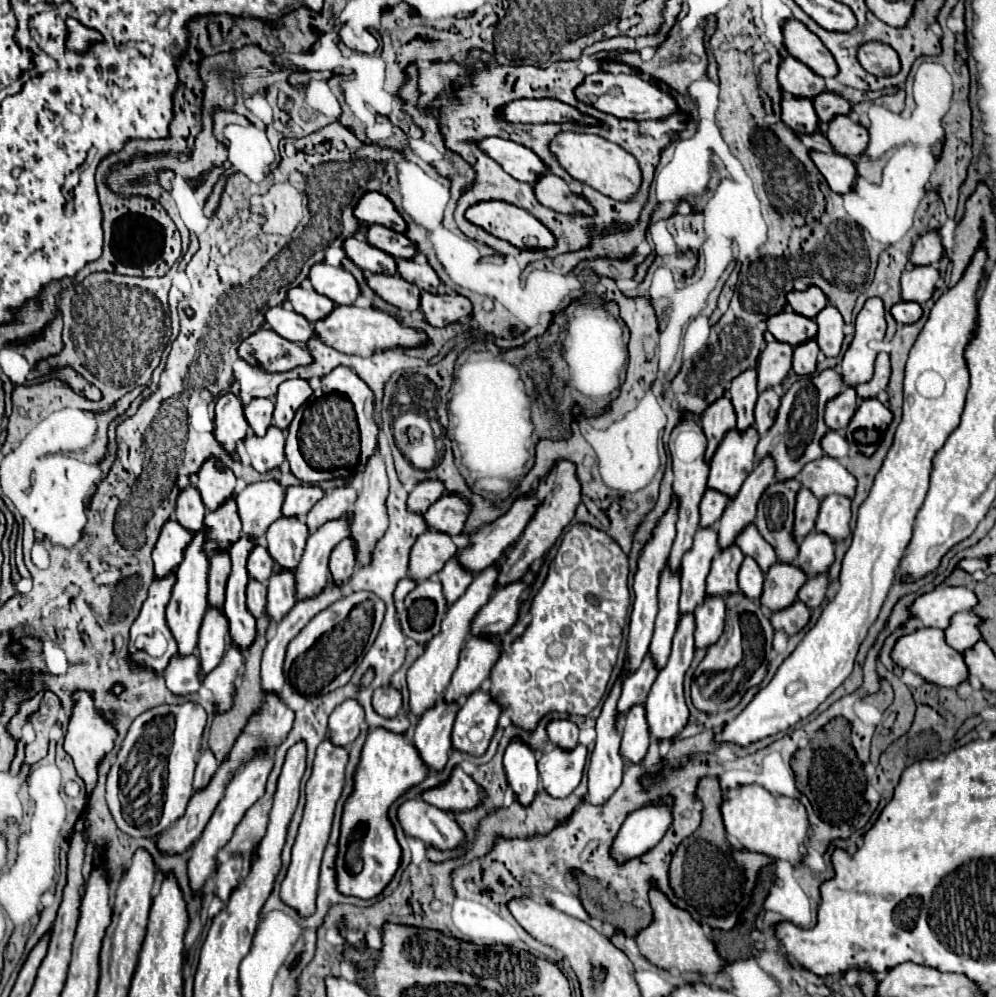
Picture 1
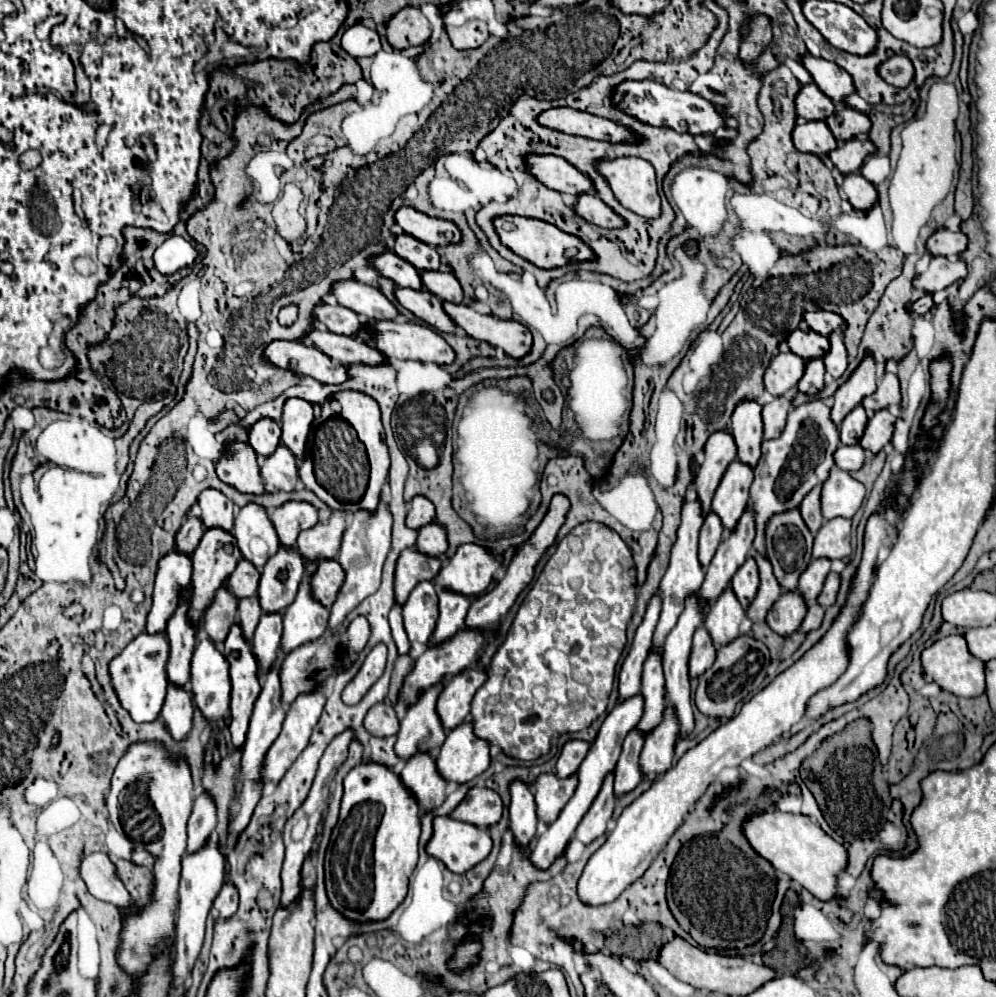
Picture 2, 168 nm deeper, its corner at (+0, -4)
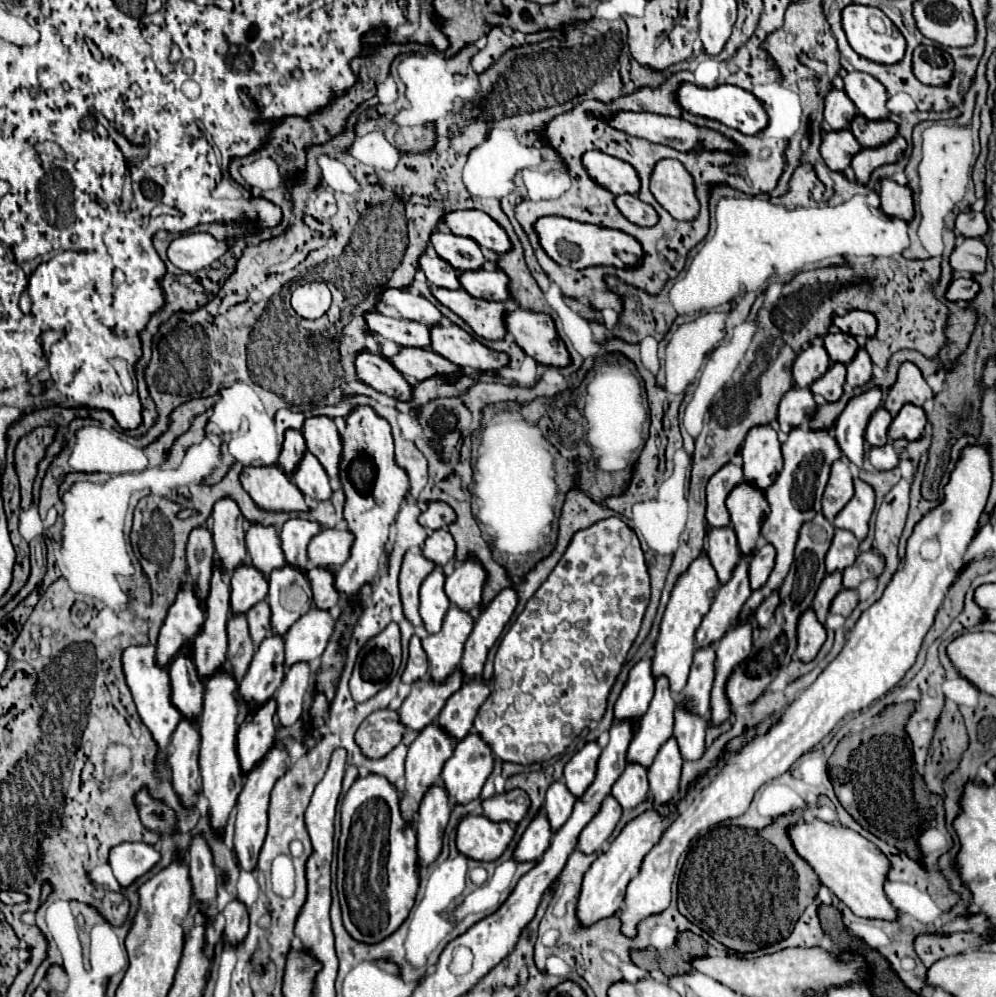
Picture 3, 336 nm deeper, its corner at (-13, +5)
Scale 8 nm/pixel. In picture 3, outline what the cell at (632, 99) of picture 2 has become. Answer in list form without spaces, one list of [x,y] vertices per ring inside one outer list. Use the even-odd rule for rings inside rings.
[[[679,83],[679,87],[675,89],[675,101],[683,111],[691,115],[715,119],[727,127],[741,131],[743,135],[757,135],[767,125],[767,113],[761,101],[749,91],[735,85],[719,85],[713,89],[707,89],[707,87],[697,87],[691,83]]]

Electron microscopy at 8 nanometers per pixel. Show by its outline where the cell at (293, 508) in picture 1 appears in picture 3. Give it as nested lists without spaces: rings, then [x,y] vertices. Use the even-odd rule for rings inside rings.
[[[299,517],[285,521],[281,529],[281,543],[287,563],[299,563],[299,567],[307,569],[307,543],[319,531],[321,525],[317,521],[299,519]]]

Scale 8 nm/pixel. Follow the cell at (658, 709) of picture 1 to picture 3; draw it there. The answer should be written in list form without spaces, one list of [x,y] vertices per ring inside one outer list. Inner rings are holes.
[[[669,737],[649,767],[649,789],[653,797],[653,807],[663,813],[665,805],[675,797],[679,791],[679,777],[681,777],[683,757],[675,737]]]

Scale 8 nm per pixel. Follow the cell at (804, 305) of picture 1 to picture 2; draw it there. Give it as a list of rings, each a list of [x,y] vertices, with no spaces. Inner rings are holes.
[[[824,310],[806,312],[804,320],[814,332],[818,332],[822,336],[830,336],[832,332],[838,332],[838,330],[846,328],[846,320],[842,320],[842,316],[832,314],[832,312],[824,312]]]

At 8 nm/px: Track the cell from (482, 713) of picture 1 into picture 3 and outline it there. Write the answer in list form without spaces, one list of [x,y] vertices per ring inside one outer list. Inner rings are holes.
[[[469,733],[457,745],[447,759],[441,779],[455,803],[469,803],[481,793],[485,779],[493,771],[493,751],[479,733]]]

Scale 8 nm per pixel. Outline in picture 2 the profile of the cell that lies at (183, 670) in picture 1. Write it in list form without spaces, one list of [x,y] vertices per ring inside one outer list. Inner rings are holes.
[[[170,684],[162,708],[162,722],[166,724],[170,736],[178,742],[184,740],[192,730],[192,718],[194,718],[192,694],[186,692],[184,688],[176,688]]]

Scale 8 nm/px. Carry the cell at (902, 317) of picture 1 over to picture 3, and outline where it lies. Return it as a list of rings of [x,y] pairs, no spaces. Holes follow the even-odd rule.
[[[957,277],[953,279],[953,283],[949,285],[945,297],[949,301],[971,301],[979,291],[979,285],[973,279],[965,279],[965,277]]]

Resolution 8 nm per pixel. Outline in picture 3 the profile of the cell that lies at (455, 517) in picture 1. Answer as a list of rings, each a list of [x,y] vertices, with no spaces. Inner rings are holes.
[[[437,529],[423,543],[423,555],[435,565],[445,565],[455,555],[455,541],[449,531]]]

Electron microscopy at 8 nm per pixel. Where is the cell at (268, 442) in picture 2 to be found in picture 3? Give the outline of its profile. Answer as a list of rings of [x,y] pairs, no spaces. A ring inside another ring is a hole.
[[[287,429],[285,439],[283,439],[283,447],[279,453],[279,465],[283,467],[285,473],[291,473],[295,469],[295,463],[299,463],[303,451],[305,451],[303,435],[295,429]]]

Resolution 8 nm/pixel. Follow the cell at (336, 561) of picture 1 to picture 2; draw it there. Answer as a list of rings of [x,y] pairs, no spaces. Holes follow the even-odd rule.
[[[322,560],[316,568],[316,572],[310,576],[310,590],[314,600],[318,600],[322,606],[330,608],[336,600],[336,594],[342,586],[344,570],[336,560]]]

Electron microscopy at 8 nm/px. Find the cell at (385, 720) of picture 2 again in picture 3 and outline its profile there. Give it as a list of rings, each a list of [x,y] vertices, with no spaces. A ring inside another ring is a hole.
[[[379,709],[371,713],[355,733],[355,741],[367,757],[383,757],[399,745],[405,733],[401,717],[393,709]]]

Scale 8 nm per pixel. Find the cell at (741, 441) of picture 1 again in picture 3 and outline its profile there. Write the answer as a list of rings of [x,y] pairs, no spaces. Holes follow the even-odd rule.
[[[741,481],[729,493],[727,509],[741,553],[751,553],[759,539],[759,527],[767,515],[767,497],[753,481]]]

